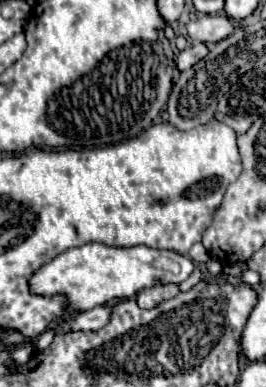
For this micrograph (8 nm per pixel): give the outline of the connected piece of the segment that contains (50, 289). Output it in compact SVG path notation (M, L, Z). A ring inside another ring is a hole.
M89 242L79 248L69 248L57 254L51 262L43 264L29 278L29 292L35 296L63 294L67 298L61 320L71 320L75 314L91 310L105 302L119 298L131 298L143 288L151 288L157 282L183 282L193 272L191 258L185 258L169 250L153 250L147 246L117 248L99 242Z

